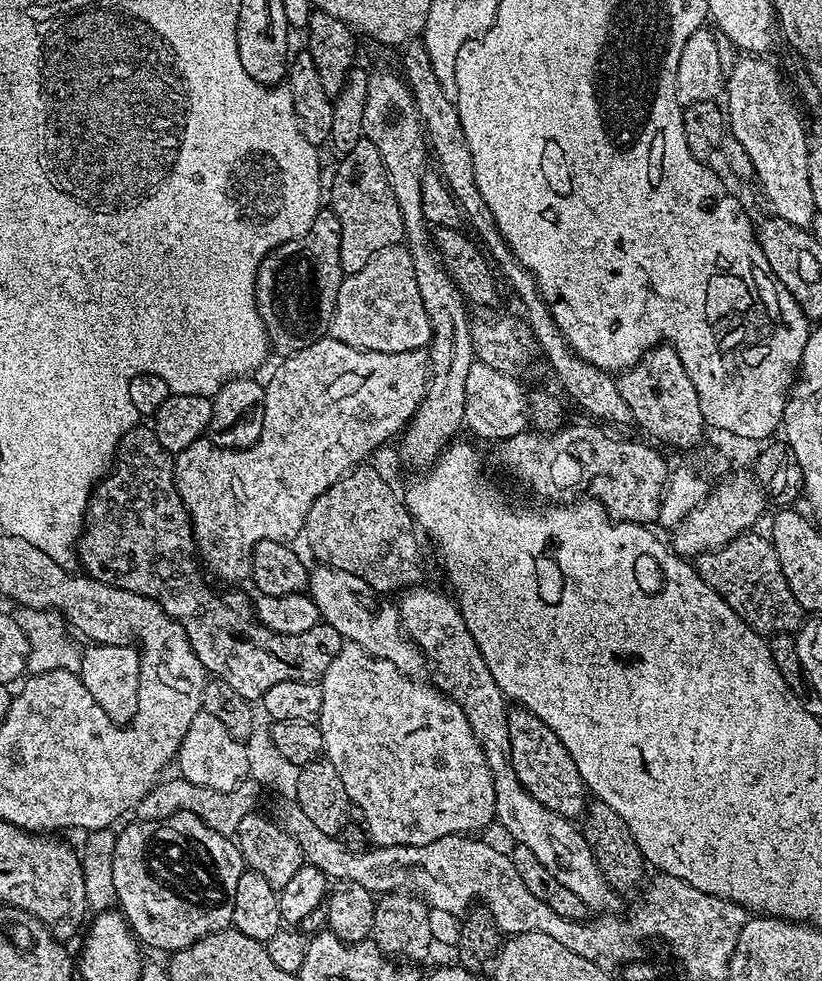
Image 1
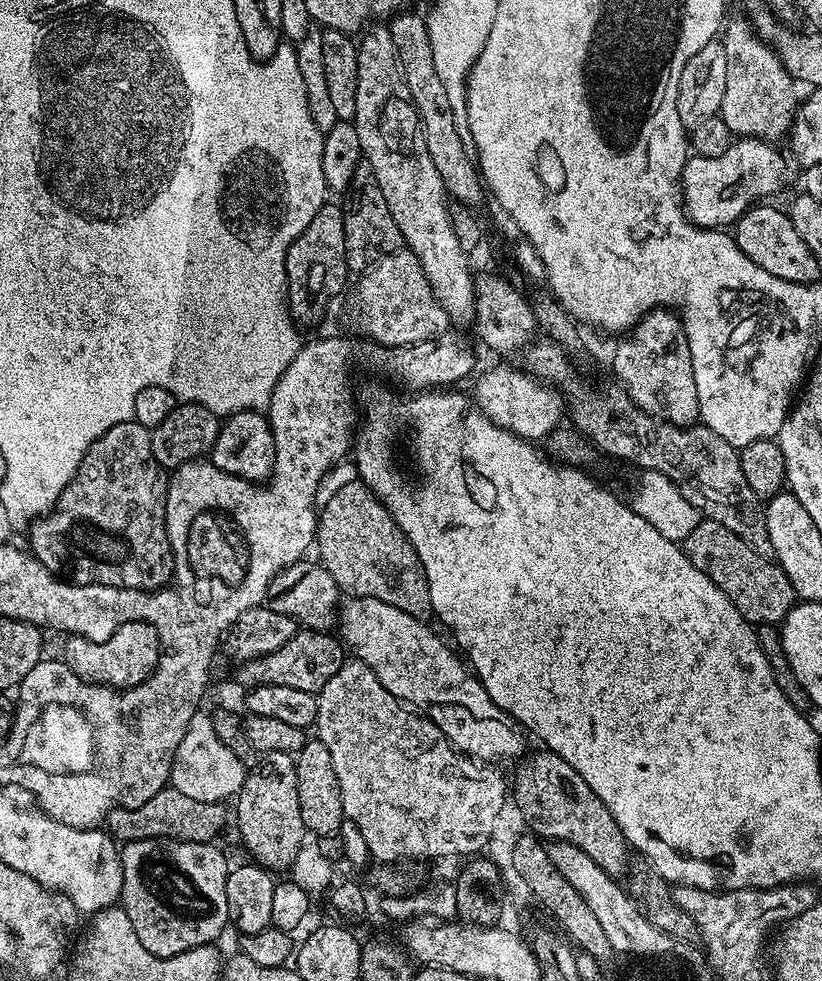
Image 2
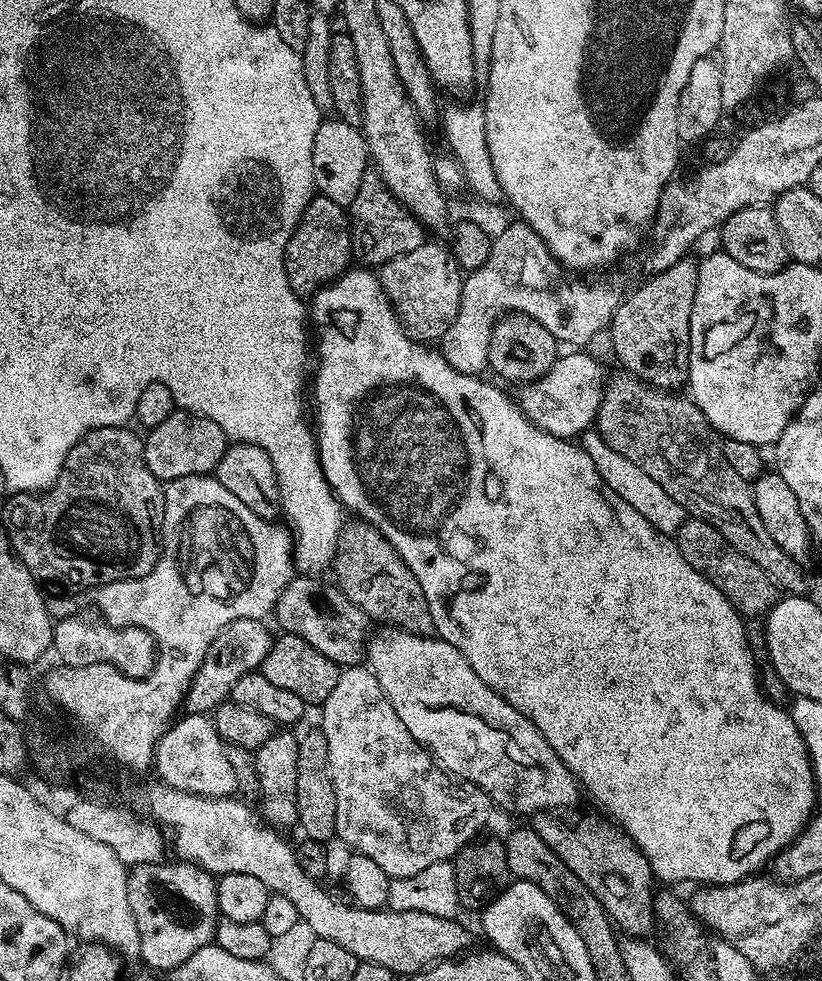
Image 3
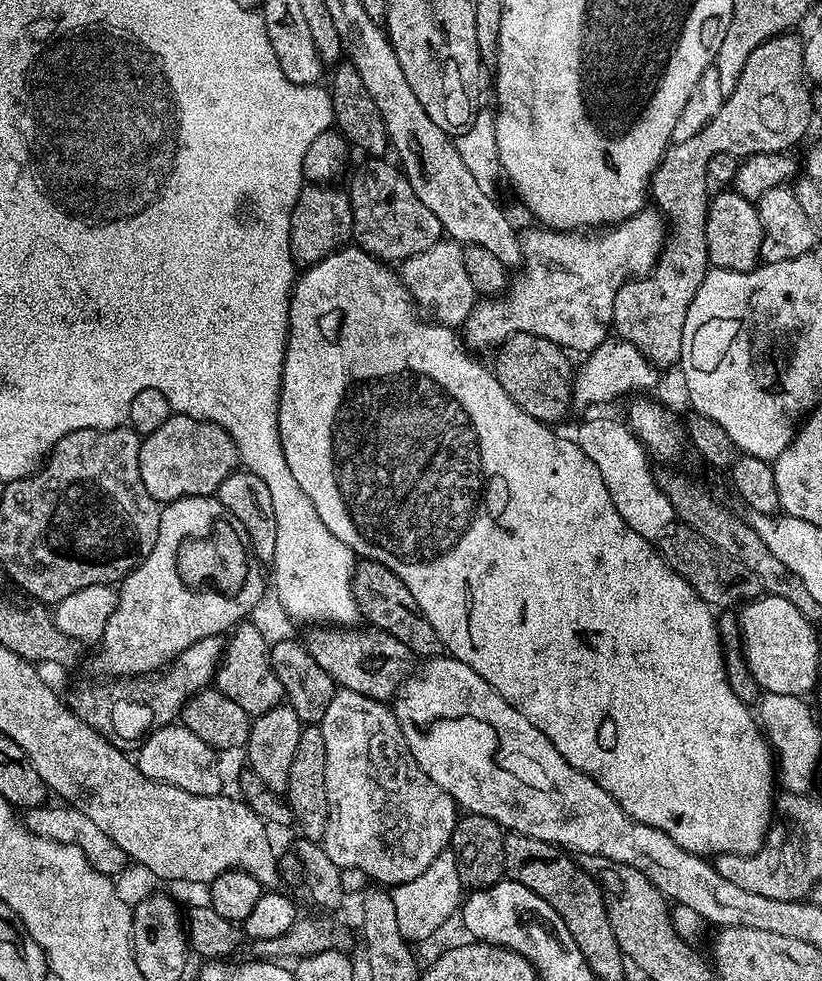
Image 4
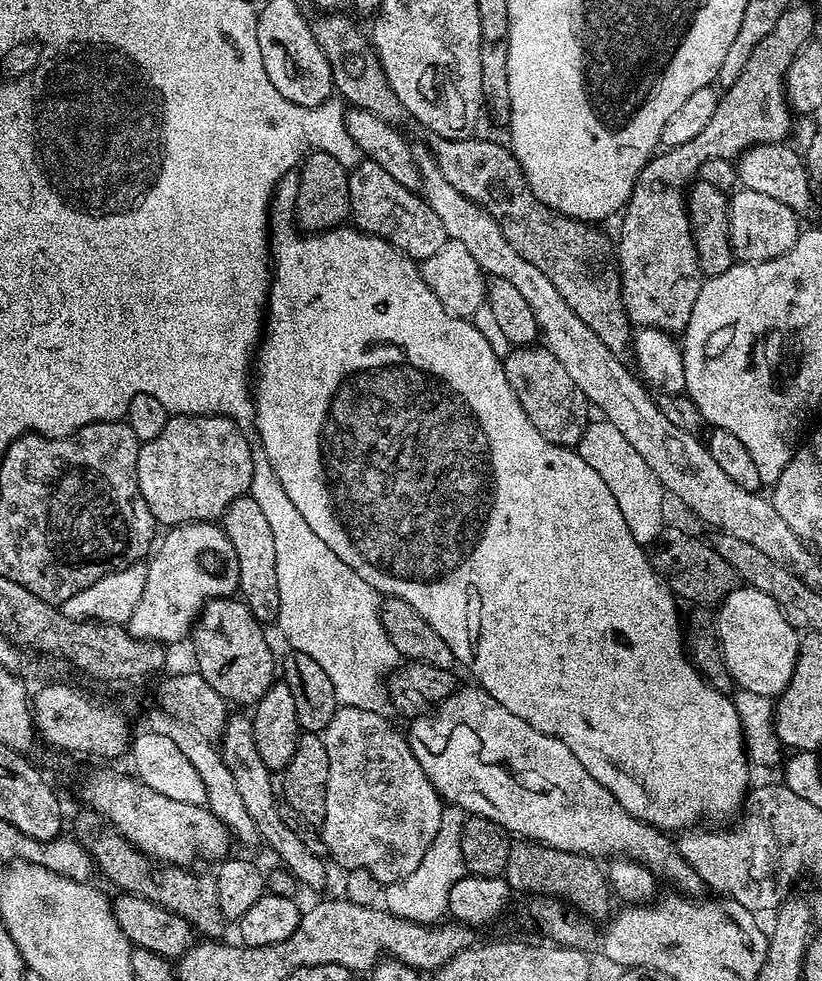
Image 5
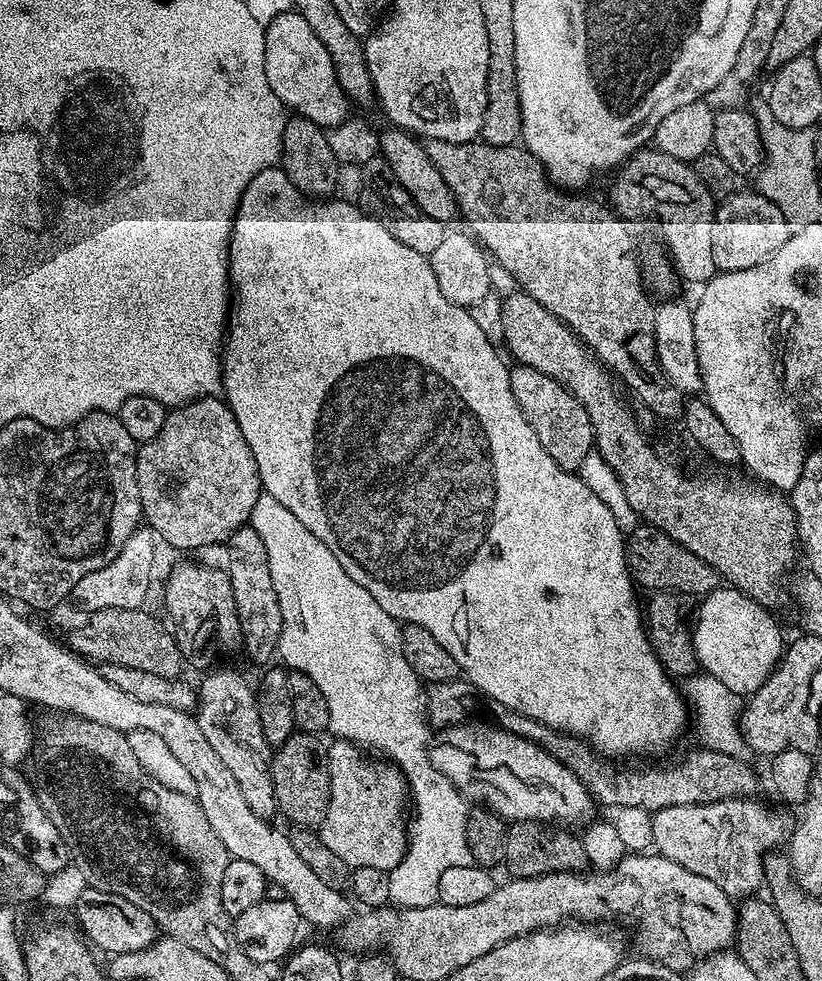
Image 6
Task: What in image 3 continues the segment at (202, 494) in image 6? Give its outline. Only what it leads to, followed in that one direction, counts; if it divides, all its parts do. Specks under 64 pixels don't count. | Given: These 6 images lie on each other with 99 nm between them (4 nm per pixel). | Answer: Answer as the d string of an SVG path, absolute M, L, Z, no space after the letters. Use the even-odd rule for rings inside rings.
M183 410L172 412L166 422L158 422L158 426L154 426L143 437L143 441L146 466L150 466L150 474L154 474L154 478L161 482L215 473L230 443L218 422L210 422L210 418L202 418Z

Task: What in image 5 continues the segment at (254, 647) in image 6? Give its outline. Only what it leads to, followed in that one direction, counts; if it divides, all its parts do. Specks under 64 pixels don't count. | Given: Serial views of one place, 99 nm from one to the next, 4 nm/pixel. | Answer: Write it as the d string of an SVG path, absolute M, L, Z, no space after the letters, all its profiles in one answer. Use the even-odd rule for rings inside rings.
M250 494L230 502L222 517L222 527L238 558L239 595L257 620L275 621L280 615L278 562L274 562L274 534L270 531L270 525L266 523L266 517L262 514L258 502L254 502Z

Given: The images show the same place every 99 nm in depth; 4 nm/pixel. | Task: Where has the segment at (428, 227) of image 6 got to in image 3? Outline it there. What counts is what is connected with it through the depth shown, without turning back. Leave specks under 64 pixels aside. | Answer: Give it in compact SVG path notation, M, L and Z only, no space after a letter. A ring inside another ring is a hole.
M375 170L365 172L358 198L354 198L350 209L352 230L352 255L364 266L379 266L418 250L426 242L426 229L404 205L399 204L384 184L384 179Z

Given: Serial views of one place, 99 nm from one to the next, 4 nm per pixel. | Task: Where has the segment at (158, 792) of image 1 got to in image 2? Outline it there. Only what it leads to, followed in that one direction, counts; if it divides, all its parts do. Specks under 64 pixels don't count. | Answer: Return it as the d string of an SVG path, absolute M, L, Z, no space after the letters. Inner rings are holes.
M163 788L150 802L137 808L115 808L106 817L106 828L117 841L150 840L167 838L170 840L215 841L216 835L224 828L223 803L198 802L198 798L186 798L177 788Z

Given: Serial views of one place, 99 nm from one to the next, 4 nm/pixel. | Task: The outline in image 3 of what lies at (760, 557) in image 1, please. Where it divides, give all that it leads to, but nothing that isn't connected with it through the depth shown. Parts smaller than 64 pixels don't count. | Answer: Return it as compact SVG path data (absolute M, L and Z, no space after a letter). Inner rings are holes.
M695 518L685 519L684 524L674 534L674 539L682 558L698 574L702 574L716 586L736 611L745 618L760 618L767 614L778 599L778 589L772 579L750 558L738 554L725 540L713 524Z

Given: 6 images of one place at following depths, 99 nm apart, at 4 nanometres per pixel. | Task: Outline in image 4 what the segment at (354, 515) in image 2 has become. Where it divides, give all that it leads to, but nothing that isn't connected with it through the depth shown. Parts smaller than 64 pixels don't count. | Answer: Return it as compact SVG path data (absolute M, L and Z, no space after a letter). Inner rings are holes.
M367 558L361 559L352 576L352 589L356 598L356 605L360 608L361 617L373 628L398 638L418 658L431 658L441 655L442 645L440 636L430 626L426 614L418 606L414 594L406 590L402 578L398 578L389 568Z

